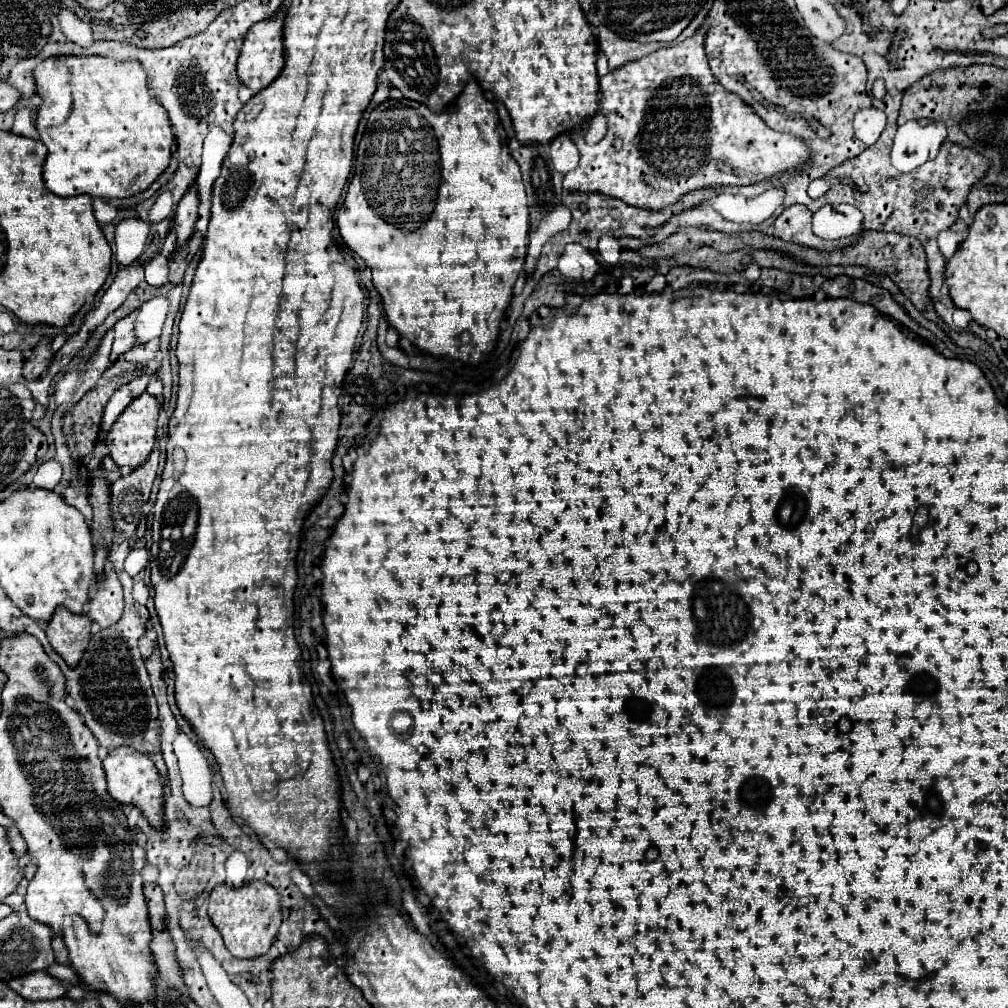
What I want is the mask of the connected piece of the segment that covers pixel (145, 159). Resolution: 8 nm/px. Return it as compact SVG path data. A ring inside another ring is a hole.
M52 57L34 69L38 95L44 99L38 109L36 129L48 147L44 163L44 183L60 197L90 195L100 199L132 197L146 191L170 165L174 135L166 109L150 95L146 73L138 61L112 61L106 57Z

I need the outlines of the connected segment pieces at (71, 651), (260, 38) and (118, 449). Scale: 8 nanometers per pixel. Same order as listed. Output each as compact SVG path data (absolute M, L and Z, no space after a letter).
M58 607L48 621L46 635L52 649L68 663L78 665L84 649L90 641L90 619L88 615L74 615L66 607Z
M280 7L276 11L276 15L272 15L270 19L256 23L244 39L244 47L242 47L242 53L238 57L238 77L254 93L258 93L266 85L270 85L276 79L276 75L280 75L280 71L282 71L282 65L284 65L284 45L282 45L284 15L286 15L286 9Z
M142 393L140 397L136 397L126 409L124 413L118 417L118 421L112 425L110 433L106 435L106 445L110 449L110 457L114 459L114 463L118 467L140 467L148 455L152 453L154 441L156 441L156 423L158 423L158 413L160 413L162 405L156 397L152 397L150 393Z

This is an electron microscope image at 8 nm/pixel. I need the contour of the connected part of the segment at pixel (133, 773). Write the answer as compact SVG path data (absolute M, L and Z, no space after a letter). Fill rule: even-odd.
M120 747L104 759L104 771L106 771L110 797L114 797L114 801L120 803L120 805L138 807L140 813L148 819L148 823L156 831L162 831L164 825L166 825L166 819L164 819L164 789L162 789L160 773L154 767L152 759L144 753L136 753L136 749L132 749L132 747Z

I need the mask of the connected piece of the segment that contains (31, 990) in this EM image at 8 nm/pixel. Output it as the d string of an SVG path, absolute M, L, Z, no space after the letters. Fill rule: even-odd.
M46 971L16 977L16 979L8 981L8 985L10 985L10 989L14 989L20 997L24 997L28 1001L56 999L56 997L66 995L66 991L68 991L68 985L64 981L58 981L56 977L52 977Z

